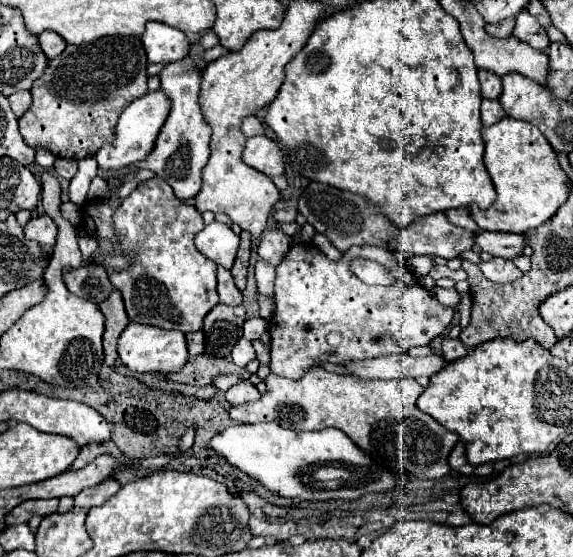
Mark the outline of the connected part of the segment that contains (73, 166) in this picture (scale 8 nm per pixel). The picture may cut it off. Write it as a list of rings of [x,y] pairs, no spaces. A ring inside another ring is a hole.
[[[55,159],[55,171],[65,177],[65,179],[71,179],[77,171],[77,161],[75,159]]]

